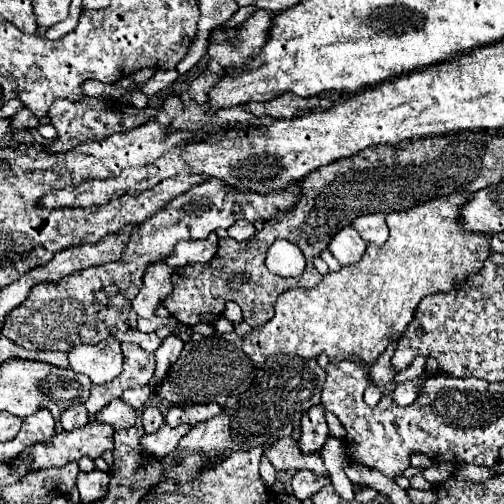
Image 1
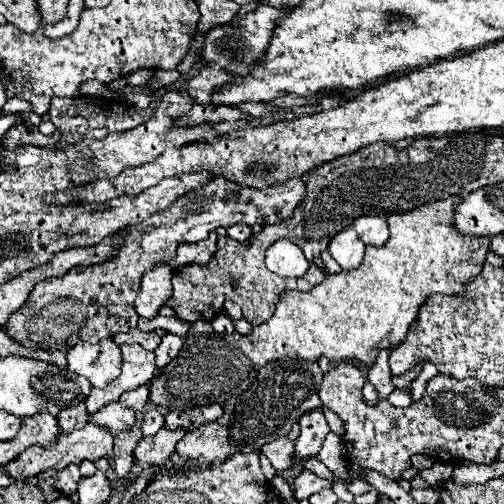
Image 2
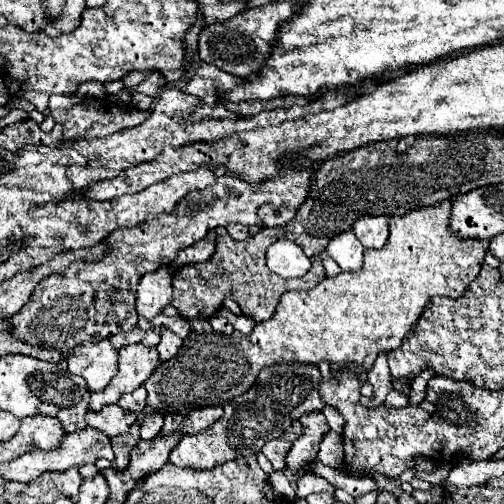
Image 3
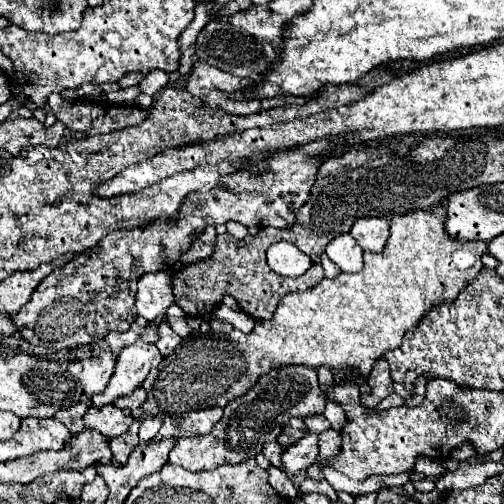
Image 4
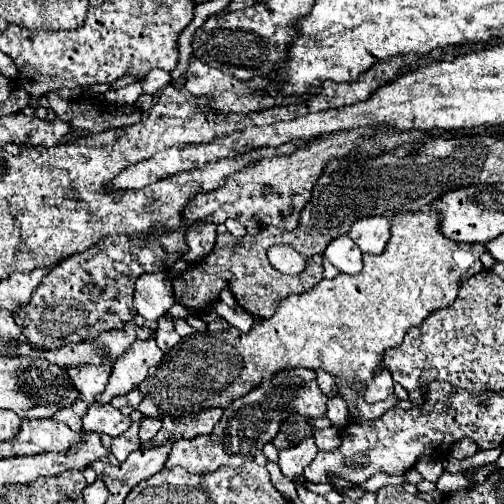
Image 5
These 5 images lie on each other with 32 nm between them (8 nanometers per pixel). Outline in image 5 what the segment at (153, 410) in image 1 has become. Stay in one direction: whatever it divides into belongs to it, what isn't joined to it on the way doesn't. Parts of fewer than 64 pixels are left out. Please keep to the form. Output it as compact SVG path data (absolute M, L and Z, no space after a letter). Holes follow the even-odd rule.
M144 418L140 422L140 442L144 444L144 442L152 440L156 436L156 432L160 430L160 426L162 426L160 418Z

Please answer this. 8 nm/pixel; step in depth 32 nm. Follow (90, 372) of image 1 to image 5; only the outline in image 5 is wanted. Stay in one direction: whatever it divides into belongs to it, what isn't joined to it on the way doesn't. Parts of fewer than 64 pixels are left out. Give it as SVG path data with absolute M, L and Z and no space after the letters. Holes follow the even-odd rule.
M104 356L104 362L100 366L94 364L80 364L68 368L68 374L74 382L74 386L80 392L80 398L86 404L94 404L94 398L104 392L108 384L108 376L112 374L112 360L110 356Z

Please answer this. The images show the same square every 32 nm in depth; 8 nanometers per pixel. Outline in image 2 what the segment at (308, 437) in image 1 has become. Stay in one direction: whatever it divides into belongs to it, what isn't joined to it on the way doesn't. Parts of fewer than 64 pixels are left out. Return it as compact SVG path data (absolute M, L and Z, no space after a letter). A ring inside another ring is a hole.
M314 408L312 412L304 414L300 418L300 428L302 432L296 440L296 458L312 458L320 452L320 446L330 432L322 408Z

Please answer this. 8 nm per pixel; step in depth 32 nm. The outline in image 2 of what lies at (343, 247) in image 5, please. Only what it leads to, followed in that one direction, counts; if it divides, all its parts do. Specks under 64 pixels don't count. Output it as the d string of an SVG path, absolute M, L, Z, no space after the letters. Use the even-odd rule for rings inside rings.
M352 226L344 232L338 232L328 244L328 252L342 268L356 268L362 262L364 248L364 242L356 236L356 230Z

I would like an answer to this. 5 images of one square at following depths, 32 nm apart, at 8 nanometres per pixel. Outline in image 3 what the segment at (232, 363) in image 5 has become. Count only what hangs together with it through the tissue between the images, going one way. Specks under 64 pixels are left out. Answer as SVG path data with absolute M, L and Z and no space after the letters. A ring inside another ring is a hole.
M452 198L428 208L406 212L402 216L392 216L388 242L380 250L366 250L364 266L360 270L340 272L338 276L324 278L308 292L286 292L280 298L274 316L268 322L256 324L250 334L240 334L238 330L234 330L230 336L218 332L190 332L178 354L158 366L158 370L154 370L150 380L144 384L148 390L148 406L154 410L160 408L164 412L180 414L188 414L190 410L204 406L222 406L224 402L244 394L254 384L258 372L264 366L276 362L298 360L306 364L318 364L322 360L328 360L334 366L340 366L340 362L354 362L354 366L370 370L380 352L390 352L402 344L406 332L410 332L412 326L418 322L420 312L428 306L430 298L462 296L466 286L478 276L482 268L490 240L464 240L456 236L448 228L450 208Z

